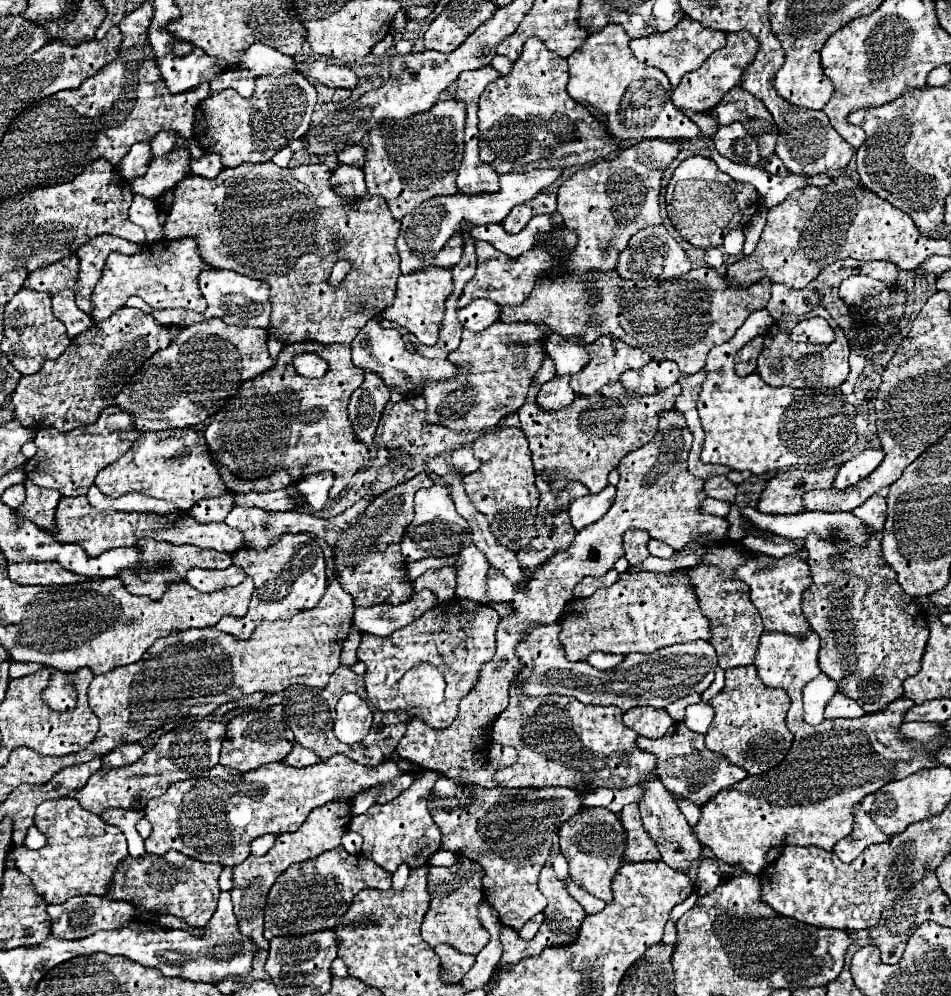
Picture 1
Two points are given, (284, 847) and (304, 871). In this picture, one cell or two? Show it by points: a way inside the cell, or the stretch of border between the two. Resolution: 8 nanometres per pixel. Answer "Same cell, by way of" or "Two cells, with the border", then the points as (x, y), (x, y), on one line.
Two cells, with the border (269, 893), (275, 880), (289, 866), (312, 860), (319, 856), (319, 854), (334, 850), (341, 845)

